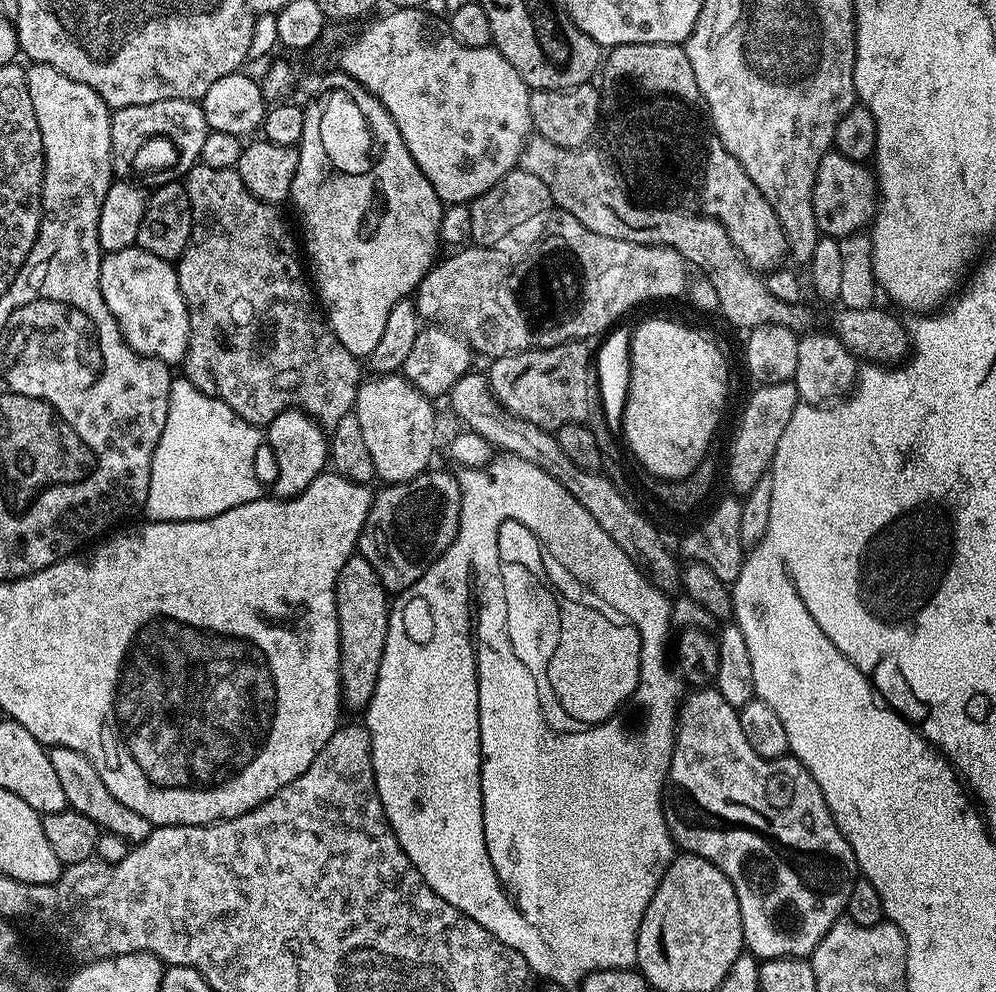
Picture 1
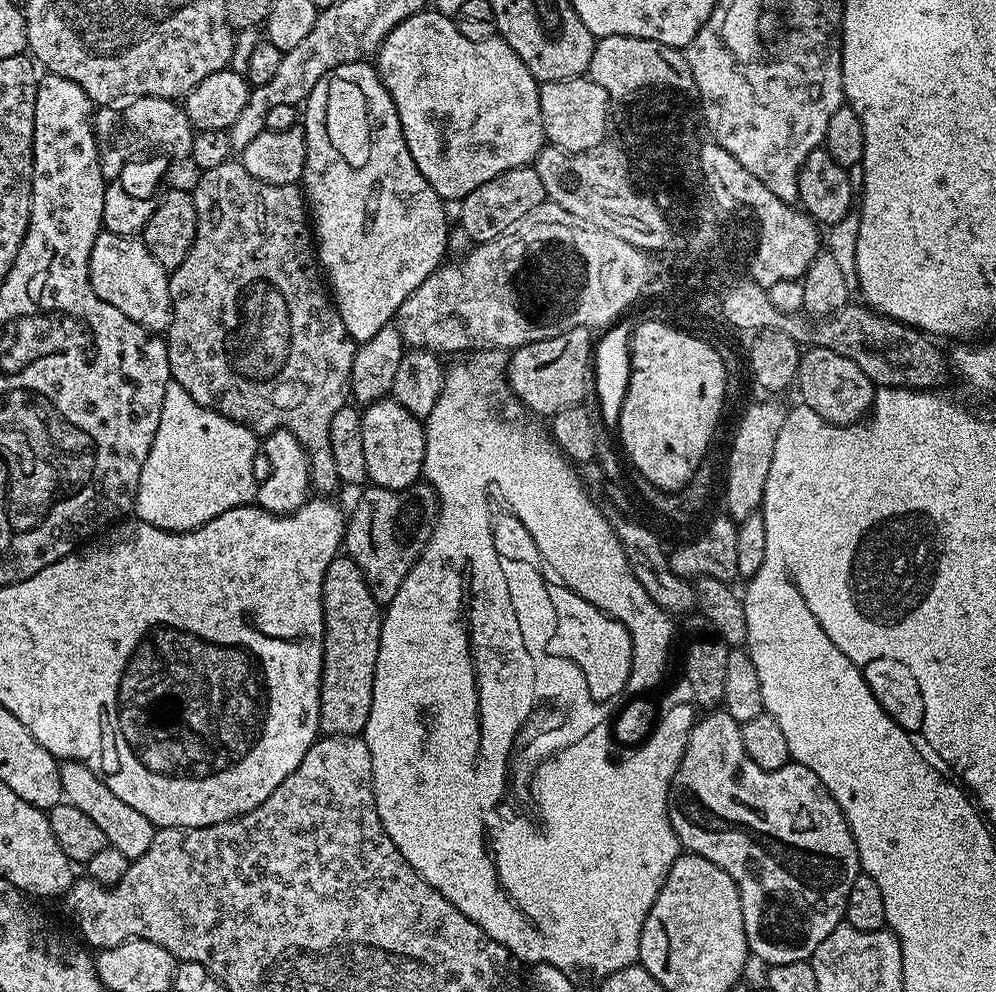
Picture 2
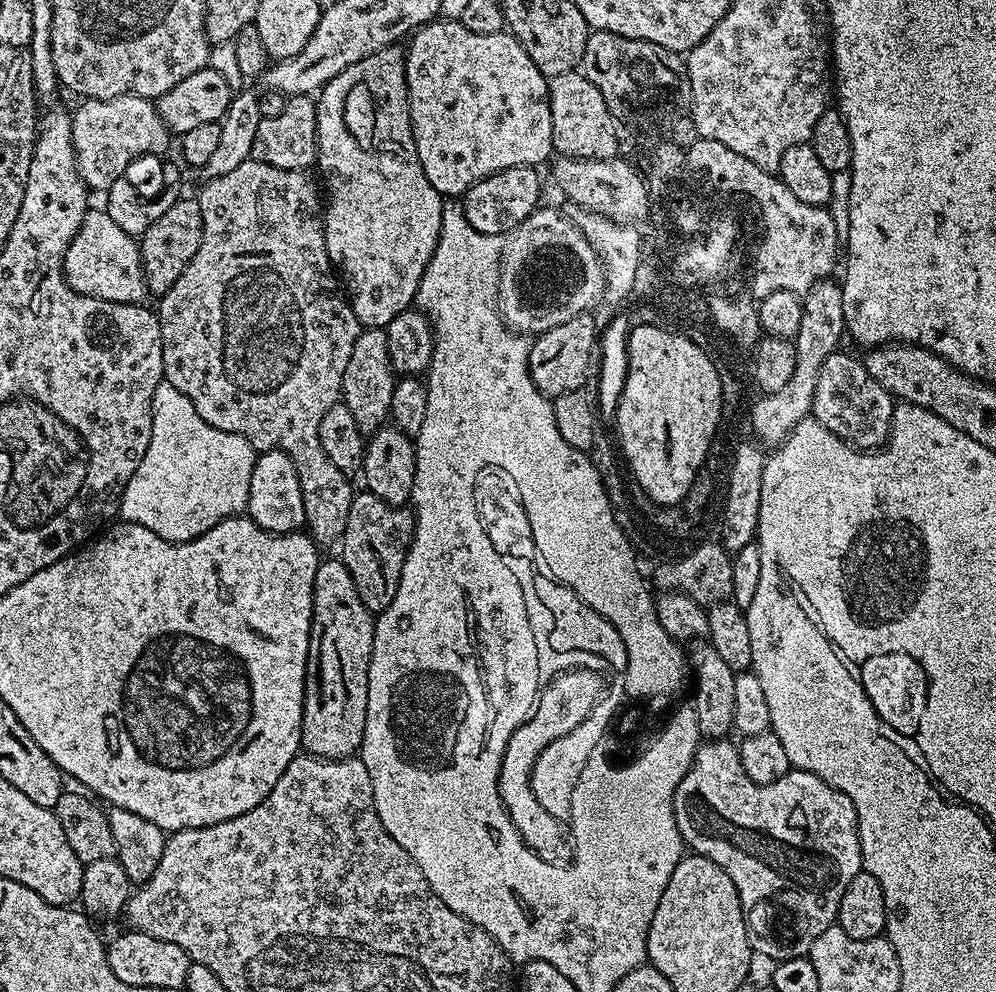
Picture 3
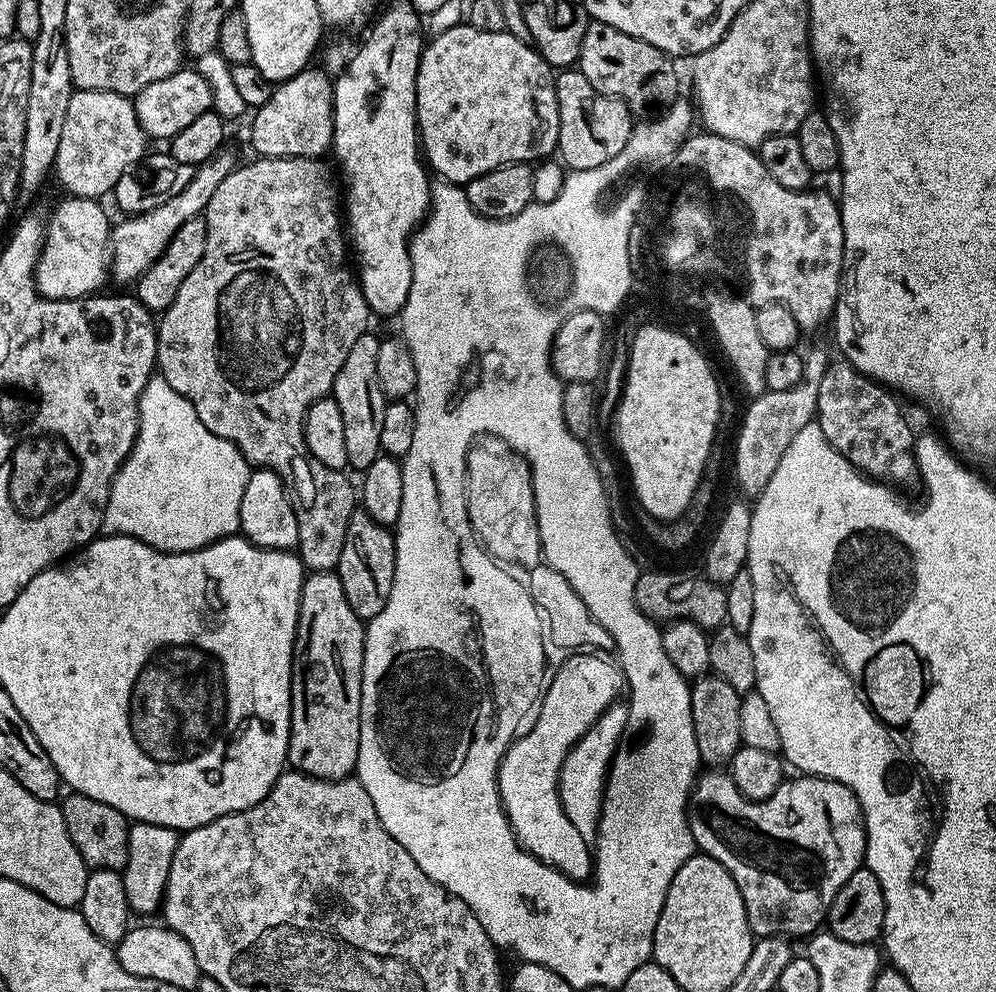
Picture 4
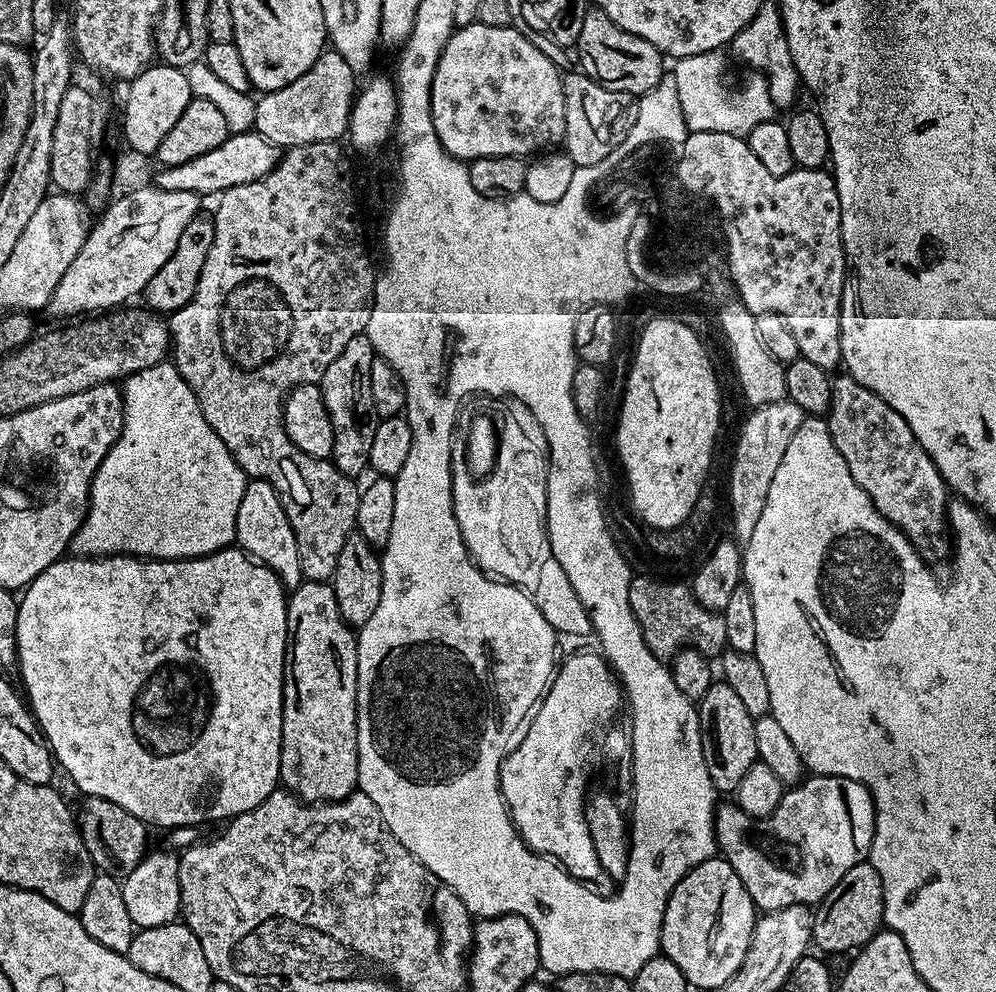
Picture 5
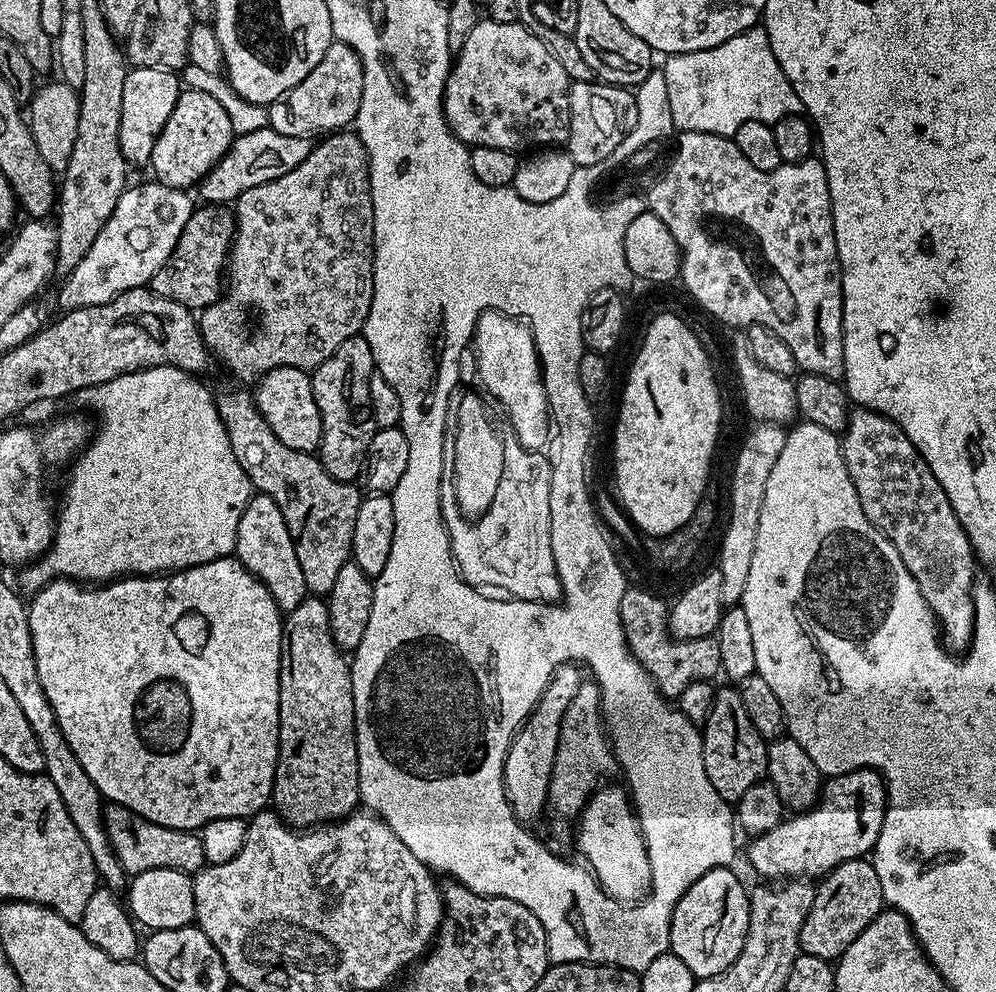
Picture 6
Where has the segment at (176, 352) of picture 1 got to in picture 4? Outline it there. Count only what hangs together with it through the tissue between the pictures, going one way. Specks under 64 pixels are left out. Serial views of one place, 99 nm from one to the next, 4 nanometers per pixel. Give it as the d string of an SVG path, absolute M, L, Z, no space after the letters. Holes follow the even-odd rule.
M68 196L46 220L44 250L36 260L36 289L51 300L79 300L99 293L110 280L110 223L99 199Z

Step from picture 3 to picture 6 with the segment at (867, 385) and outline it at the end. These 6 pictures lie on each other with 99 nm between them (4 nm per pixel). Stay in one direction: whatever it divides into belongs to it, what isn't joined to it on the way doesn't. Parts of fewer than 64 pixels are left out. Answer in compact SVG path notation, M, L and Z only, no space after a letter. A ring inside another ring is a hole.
M856 406L851 409L848 424L842 433L842 451L850 482L854 482L854 490L866 518L898 550L898 558L906 562L906 570L910 570L914 582L918 582L918 590L922 590L926 606L930 606L936 615L944 647L953 654L967 652L976 633L974 585L977 583L978 561L968 535L958 522L958 514L954 514L954 506L950 506L950 498L946 498L946 490L942 490L938 478L934 478L930 466L922 454L918 454L914 442L906 438L904 431L890 418L869 408Z

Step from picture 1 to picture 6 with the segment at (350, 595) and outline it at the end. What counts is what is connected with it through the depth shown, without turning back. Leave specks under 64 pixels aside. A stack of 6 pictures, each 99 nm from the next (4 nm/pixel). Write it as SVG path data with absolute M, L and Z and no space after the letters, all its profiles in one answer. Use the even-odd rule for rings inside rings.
M309 595L282 620L280 753L270 804L285 824L311 830L352 815L360 803L350 660L330 634L327 603Z

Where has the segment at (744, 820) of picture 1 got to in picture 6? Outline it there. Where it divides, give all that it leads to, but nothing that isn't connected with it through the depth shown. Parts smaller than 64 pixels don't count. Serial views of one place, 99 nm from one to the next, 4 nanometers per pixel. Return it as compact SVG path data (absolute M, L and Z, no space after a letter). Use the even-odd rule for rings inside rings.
M859 768L825 779L819 800L809 810L797 811L772 830L751 837L748 860L768 882L781 878L823 878L842 862L867 857L875 849L887 805L884 779L874 768Z

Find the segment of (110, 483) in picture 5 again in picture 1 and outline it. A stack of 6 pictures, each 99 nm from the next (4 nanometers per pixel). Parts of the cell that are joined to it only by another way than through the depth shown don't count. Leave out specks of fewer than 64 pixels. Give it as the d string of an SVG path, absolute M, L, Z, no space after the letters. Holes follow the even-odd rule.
M187 378L173 379L166 410L166 426L154 450L150 466L150 490L143 511L153 520L205 520L214 518L234 506L261 499L260 476L256 473L256 455L262 448L262 432L246 422L217 396L198 390Z

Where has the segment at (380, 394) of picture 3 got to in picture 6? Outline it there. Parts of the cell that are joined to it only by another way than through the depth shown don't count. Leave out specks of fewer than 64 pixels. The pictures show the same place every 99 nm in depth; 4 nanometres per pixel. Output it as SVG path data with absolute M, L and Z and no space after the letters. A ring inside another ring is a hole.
M357 334L346 338L346 342L311 373L314 402L318 402L318 414L322 418L318 459L335 480L355 481L364 466L364 457L377 429L370 410L370 378L375 372L370 342L366 342L363 334Z

